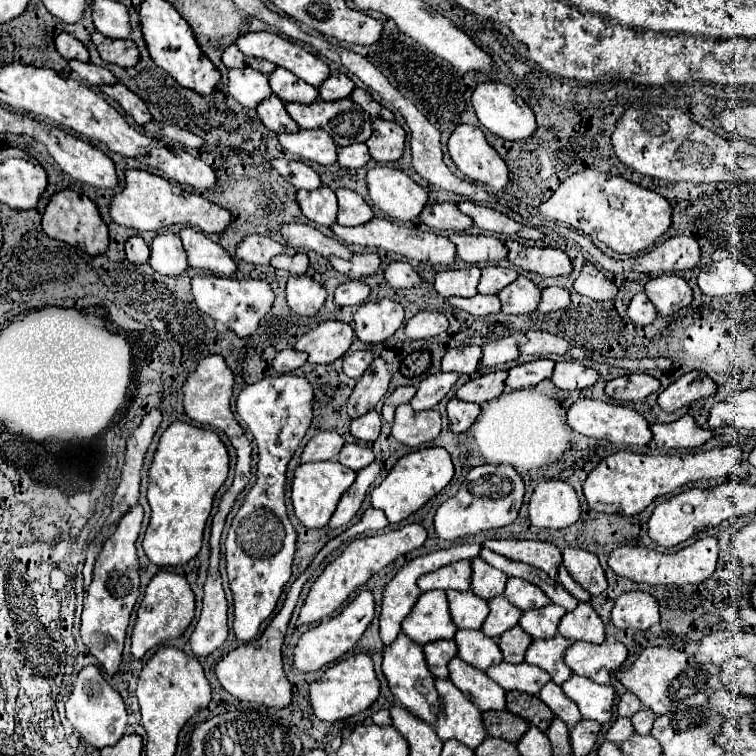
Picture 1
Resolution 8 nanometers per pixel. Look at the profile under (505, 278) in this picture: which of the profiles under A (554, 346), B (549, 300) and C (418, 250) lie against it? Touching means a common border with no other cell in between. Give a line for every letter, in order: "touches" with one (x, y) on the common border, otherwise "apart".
A: apart
B: apart
C: apart

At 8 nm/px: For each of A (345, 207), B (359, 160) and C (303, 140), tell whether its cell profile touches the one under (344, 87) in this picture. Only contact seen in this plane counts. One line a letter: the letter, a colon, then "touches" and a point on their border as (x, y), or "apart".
A: apart
B: apart
C: apart

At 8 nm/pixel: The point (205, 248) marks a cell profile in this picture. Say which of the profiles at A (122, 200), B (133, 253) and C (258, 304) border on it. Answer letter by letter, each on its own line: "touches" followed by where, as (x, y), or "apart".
A: touches (198, 230)
B: apart
C: touches (218, 275)

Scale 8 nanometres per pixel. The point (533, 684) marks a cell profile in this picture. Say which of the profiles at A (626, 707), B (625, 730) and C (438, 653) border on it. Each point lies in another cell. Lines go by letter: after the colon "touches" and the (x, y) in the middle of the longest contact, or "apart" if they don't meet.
A: apart
B: apart
C: apart

